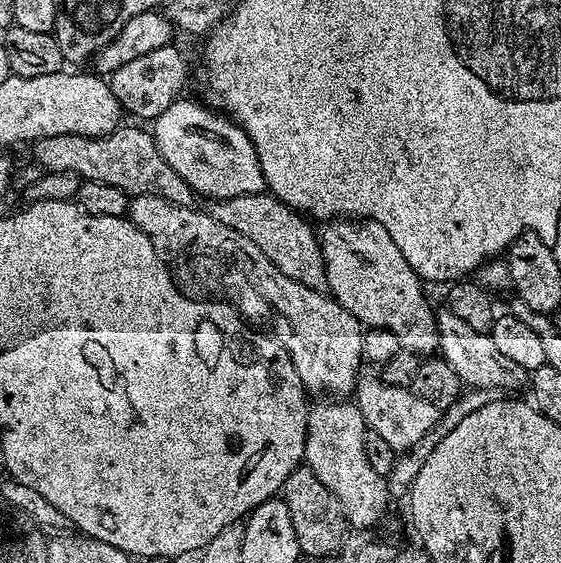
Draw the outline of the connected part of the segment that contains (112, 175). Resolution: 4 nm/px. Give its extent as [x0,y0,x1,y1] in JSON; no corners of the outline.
[33,126,196,207]

